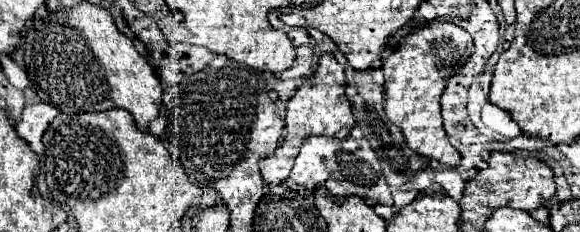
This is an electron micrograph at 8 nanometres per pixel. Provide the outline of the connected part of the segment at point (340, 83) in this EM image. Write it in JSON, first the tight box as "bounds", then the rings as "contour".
{"bounds":[260,52,354,184],"contour":[[[330,52],[320,54],[316,72],[296,90],[296,94],[288,100],[286,110],[286,128],[282,132],[282,138],[278,142],[278,148],[272,156],[266,156],[260,160],[260,172],[266,184],[278,184],[286,180],[286,176],[292,170],[294,156],[300,150],[300,144],[310,134],[322,134],[322,136],[334,136],[334,138],[346,138],[350,128],[354,126],[354,114],[352,104],[348,102],[346,94],[346,78],[342,66],[336,62],[336,58]]]}

